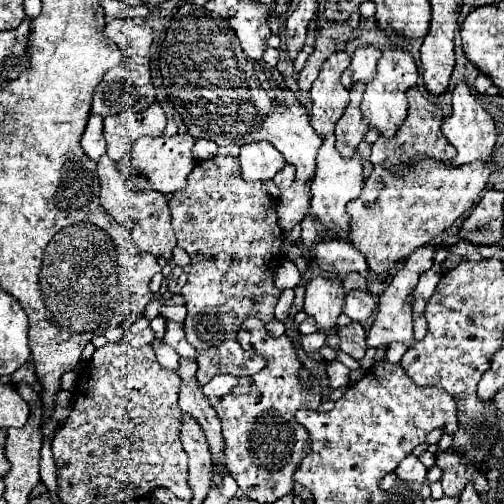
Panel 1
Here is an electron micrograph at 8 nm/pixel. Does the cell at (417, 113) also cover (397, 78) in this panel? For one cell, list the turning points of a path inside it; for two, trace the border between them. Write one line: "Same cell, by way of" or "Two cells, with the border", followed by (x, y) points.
Two cells, with the border (379, 136), (391, 139), (396, 135), (402, 123), (404, 123), (404, 119), (407, 117), (408, 100), (406, 93), (408, 89), (417, 87)

